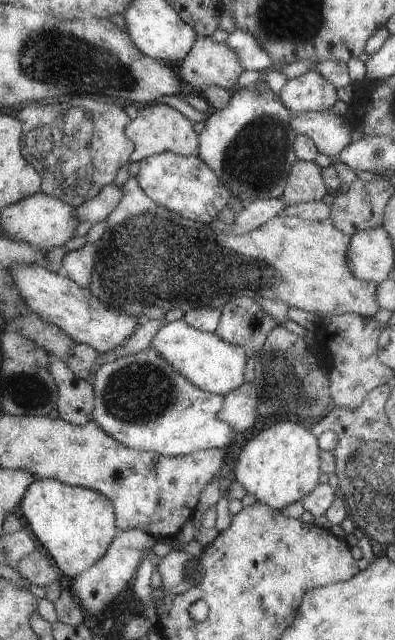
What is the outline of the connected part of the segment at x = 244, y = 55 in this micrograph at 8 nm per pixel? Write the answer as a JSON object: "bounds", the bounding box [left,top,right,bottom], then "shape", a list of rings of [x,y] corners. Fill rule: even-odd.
{"bounds":[225,28,275,71],"shape":[[[237,28],[225,41],[232,50],[236,51],[245,70],[263,71],[272,68],[275,64],[275,60],[260,46],[257,38],[246,29]]]}

